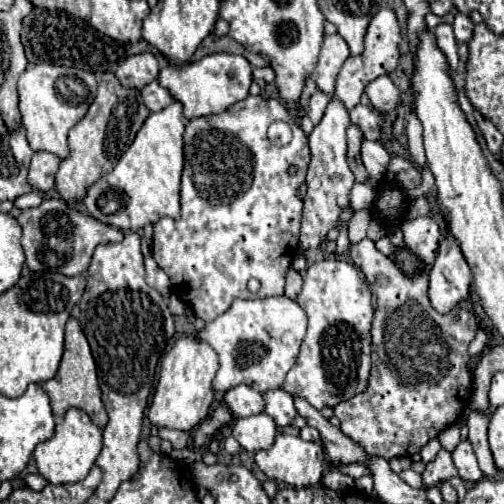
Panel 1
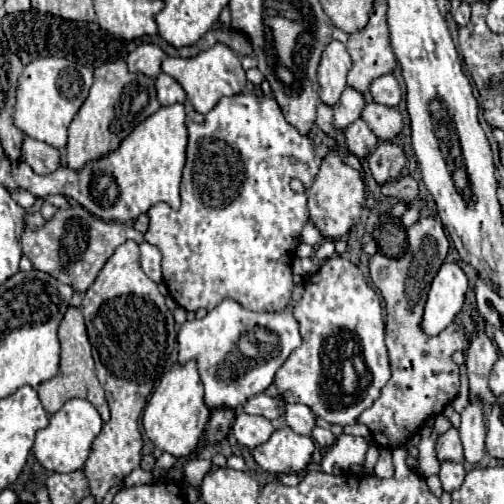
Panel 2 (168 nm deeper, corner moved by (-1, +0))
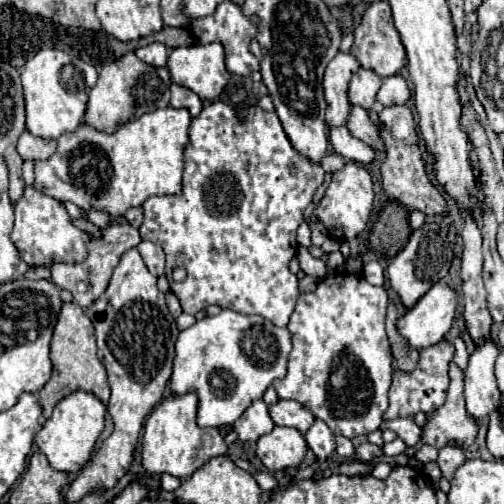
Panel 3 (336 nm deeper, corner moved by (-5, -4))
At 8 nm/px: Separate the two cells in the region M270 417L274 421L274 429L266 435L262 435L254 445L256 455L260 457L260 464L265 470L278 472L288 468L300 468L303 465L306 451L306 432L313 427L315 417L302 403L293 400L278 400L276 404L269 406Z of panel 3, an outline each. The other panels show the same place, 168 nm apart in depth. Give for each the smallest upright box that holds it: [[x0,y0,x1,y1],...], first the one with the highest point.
[[269,400,315,436],[254,426,309,472]]

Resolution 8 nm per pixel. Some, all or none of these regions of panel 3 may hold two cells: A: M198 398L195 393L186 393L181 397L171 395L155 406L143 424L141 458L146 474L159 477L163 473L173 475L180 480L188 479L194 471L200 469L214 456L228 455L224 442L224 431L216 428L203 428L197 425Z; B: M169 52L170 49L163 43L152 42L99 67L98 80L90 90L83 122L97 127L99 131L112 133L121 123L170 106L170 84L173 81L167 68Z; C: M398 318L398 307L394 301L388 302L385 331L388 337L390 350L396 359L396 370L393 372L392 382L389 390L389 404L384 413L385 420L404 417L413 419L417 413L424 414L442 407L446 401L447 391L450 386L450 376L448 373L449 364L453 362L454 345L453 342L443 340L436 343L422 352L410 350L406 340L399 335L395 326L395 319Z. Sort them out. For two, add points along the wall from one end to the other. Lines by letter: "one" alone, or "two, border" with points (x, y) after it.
A: one
B: two, border (133, 52), (153, 66), (166, 66)
C: two, border (420, 352), (416, 365), (411, 371), (401, 372), (396, 369)

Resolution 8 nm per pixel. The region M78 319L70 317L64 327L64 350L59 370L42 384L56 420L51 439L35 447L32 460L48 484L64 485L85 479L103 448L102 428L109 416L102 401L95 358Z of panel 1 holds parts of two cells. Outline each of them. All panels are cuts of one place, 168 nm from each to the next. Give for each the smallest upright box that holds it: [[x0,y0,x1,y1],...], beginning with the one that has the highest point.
[[42,317,109,428],[32,407,103,485]]

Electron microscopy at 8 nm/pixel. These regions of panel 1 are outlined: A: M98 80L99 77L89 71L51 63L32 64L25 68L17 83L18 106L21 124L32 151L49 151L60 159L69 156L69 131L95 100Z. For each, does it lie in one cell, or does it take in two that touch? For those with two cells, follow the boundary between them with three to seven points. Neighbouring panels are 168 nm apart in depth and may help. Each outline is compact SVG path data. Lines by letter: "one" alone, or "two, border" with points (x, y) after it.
A: one

